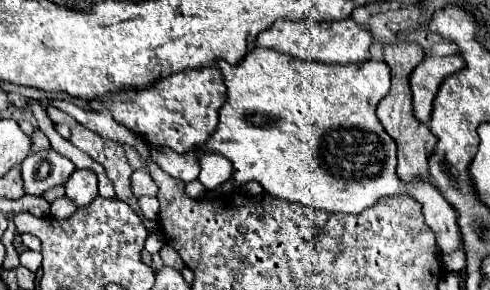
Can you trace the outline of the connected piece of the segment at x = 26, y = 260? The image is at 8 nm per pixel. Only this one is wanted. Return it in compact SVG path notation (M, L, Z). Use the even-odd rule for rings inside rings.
M25 249L19 253L19 263L21 263L21 267L27 267L29 271L37 271L41 267L41 253Z

